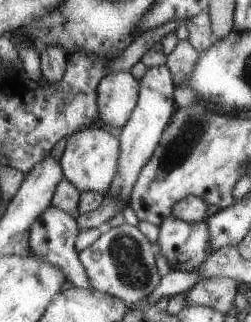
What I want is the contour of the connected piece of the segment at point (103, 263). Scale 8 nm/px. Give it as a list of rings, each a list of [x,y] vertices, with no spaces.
[[[125,223],[103,228],[100,237],[77,255],[84,265],[92,289],[110,294],[132,306],[152,294],[160,282],[154,248],[138,227]]]

